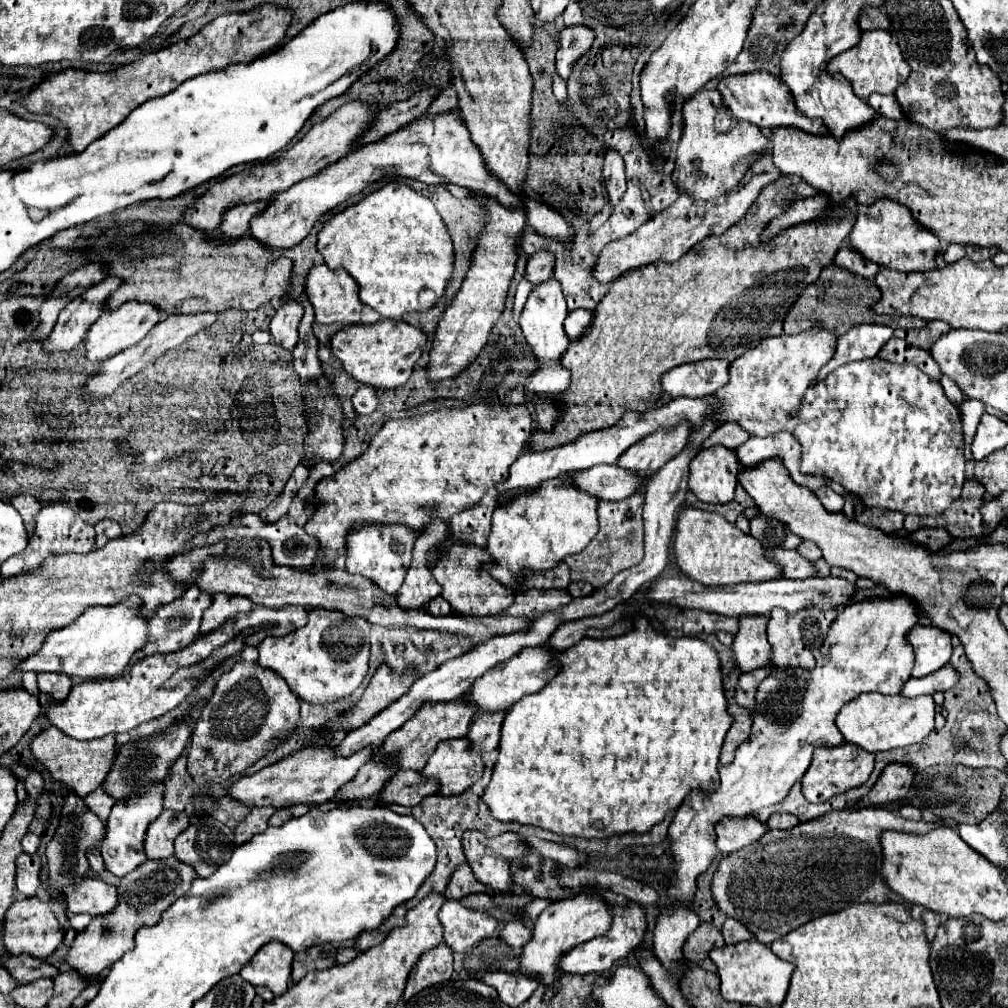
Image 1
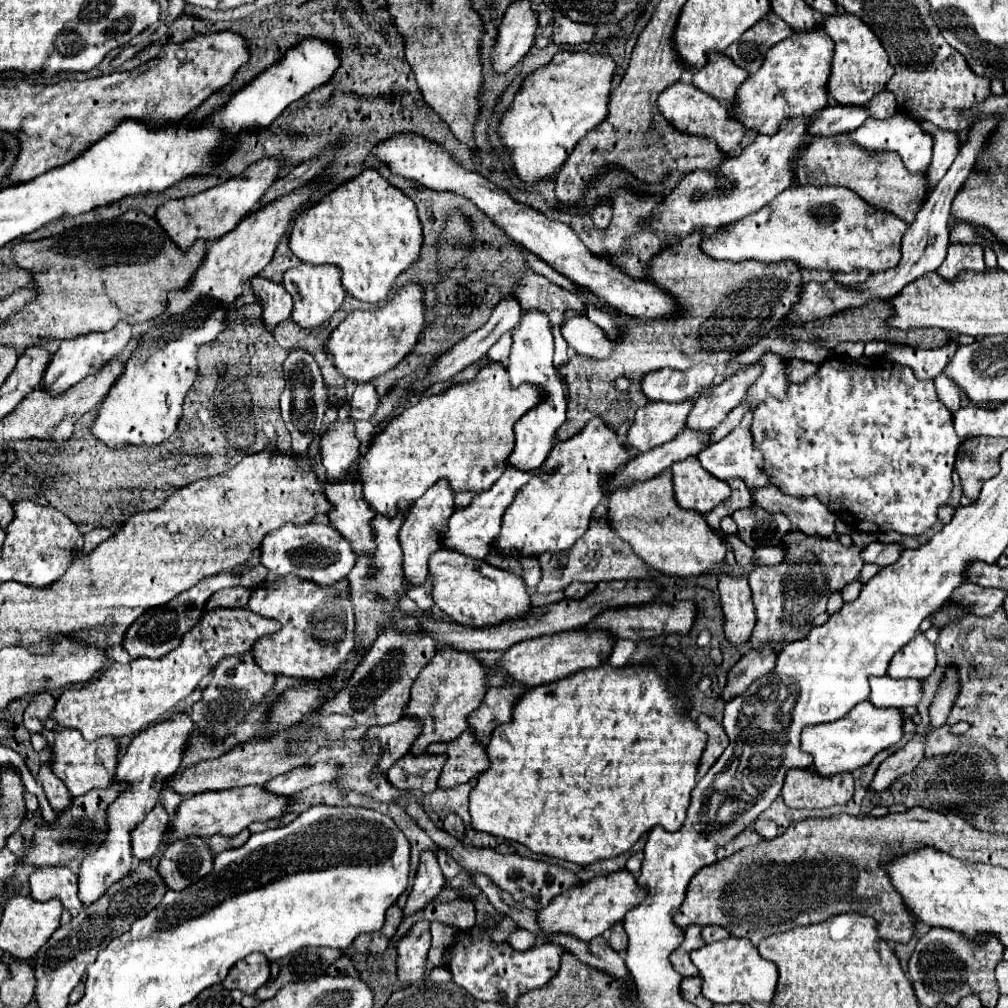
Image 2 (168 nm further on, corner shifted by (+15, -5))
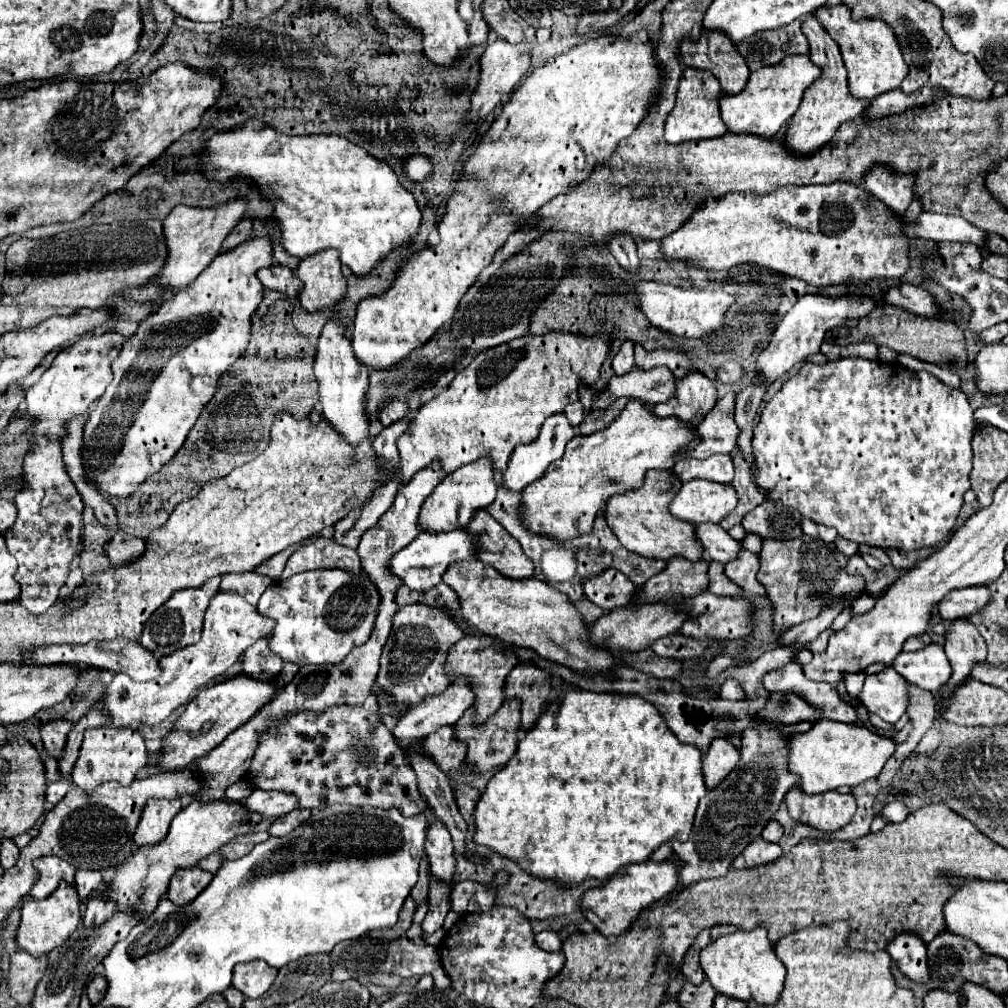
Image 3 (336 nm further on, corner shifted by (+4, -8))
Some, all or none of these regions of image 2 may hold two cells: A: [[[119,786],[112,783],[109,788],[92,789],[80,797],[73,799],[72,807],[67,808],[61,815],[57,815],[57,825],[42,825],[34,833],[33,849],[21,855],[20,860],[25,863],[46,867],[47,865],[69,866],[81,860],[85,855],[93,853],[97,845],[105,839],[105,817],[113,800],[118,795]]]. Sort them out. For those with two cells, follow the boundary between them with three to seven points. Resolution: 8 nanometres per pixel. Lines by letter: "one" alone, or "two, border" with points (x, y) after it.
A: one

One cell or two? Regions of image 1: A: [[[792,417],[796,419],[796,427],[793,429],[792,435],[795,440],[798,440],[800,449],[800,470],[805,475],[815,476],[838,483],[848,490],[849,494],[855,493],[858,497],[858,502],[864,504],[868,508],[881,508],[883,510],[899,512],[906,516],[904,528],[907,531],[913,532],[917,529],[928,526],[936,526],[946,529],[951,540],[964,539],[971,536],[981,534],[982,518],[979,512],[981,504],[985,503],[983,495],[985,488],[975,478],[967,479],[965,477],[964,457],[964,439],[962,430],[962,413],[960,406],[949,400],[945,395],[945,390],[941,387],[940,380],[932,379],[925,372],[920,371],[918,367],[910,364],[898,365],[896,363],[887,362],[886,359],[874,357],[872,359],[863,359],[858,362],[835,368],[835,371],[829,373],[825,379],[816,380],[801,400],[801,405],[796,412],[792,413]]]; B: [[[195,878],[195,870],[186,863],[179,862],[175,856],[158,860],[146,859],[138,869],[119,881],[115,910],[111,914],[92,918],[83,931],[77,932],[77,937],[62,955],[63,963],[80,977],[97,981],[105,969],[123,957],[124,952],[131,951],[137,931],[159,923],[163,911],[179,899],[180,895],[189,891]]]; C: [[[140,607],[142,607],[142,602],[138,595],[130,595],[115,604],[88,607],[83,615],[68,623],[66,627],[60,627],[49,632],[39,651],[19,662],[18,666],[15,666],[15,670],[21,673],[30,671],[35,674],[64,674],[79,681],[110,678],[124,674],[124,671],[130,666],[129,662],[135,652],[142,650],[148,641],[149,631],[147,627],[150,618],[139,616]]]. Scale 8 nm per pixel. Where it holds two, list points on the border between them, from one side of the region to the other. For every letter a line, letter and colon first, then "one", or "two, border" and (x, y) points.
A: two, border (966, 478), (960, 495), (945, 512), (936, 517), (915, 514), (906, 516)
B: one
C: one

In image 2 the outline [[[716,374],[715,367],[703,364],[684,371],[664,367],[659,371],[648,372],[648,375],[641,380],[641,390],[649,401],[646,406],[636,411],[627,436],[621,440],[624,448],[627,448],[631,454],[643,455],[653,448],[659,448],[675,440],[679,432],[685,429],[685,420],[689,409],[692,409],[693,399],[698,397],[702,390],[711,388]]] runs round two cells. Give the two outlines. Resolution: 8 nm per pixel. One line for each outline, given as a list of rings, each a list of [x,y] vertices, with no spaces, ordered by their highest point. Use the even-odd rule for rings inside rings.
[[[703,364],[684,371],[664,367],[648,372],[641,380],[641,390],[651,402],[680,403],[693,400],[702,390],[710,389],[716,374],[715,367]]]
[[[685,400],[680,403],[648,401],[646,406],[636,411],[627,436],[621,440],[622,445],[631,454],[643,455],[645,452],[652,451],[653,448],[659,448],[659,446],[675,440],[679,432],[685,429],[685,420],[687,420],[689,409],[692,409],[692,406],[693,400]]]

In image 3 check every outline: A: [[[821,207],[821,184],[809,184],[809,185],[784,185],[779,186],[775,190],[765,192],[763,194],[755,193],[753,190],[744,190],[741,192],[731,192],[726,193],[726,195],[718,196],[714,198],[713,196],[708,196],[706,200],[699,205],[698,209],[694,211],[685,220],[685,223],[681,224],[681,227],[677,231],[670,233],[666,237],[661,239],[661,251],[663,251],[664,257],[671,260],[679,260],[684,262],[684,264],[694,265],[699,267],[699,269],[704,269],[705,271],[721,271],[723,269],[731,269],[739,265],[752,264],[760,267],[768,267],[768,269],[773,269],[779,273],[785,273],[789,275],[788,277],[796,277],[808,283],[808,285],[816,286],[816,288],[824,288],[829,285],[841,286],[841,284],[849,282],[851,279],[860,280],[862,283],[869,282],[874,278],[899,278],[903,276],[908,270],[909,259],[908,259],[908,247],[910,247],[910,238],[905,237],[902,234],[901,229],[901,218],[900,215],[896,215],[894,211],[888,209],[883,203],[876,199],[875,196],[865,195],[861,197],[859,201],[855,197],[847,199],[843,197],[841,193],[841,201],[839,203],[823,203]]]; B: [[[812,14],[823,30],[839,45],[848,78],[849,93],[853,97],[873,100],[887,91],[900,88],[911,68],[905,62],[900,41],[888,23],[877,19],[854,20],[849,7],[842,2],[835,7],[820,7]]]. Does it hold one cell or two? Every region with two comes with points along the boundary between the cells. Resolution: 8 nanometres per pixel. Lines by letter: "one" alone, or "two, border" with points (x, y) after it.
A: one
B: one

